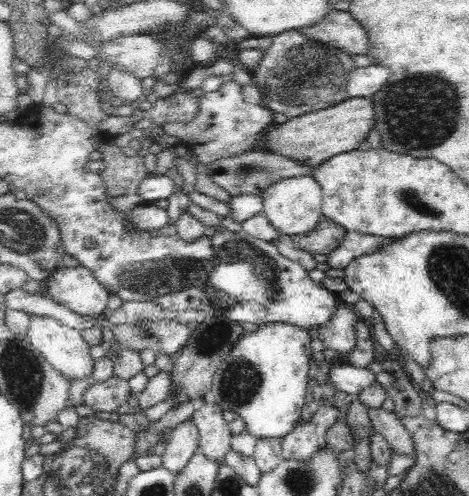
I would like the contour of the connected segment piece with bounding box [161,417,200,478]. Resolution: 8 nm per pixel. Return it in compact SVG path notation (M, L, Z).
M188 418L178 424L172 431L172 437L165 446L162 454L162 465L174 473L175 478L180 469L188 464L189 458L196 453L200 444L200 433L196 428L193 418Z

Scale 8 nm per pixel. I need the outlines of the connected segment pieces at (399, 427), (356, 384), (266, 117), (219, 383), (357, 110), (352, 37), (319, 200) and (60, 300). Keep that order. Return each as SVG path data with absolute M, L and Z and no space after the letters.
M368 407L367 409L374 430L384 436L392 452L413 457L415 448L411 434L406 430L406 427L400 422L395 413L385 413L382 407Z
M334 360L329 366L327 381L337 391L358 396L367 386L376 381L374 373L367 368L354 367L345 360Z
M231 79L223 81L216 92L198 96L198 114L190 122L165 122L162 125L165 134L181 138L182 144L192 150L203 165L253 149L260 142L264 130L273 123L274 112L263 104L246 102L241 88L242 85Z
M266 323L259 325L256 332L246 332L238 344L220 362L212 378L209 397L224 410L232 410L246 420L246 430L258 439L282 439L292 432L299 421L302 406L306 404L306 388L310 358L313 355L308 329L286 323Z
M343 97L340 104L332 105L332 108L307 112L304 116L297 116L270 127L266 140L272 154L282 155L296 163L316 168L333 156L357 149L361 142L367 140L368 132L374 128L375 120L376 111L371 98Z
M332 10L328 12L327 16L320 18L316 24L308 26L308 28L300 28L300 34L304 38L312 39L314 42L326 44L326 46L336 47L336 52L344 51L344 56L348 56L348 60L352 60L352 70L354 67L354 60L351 55L354 54L367 54L368 55L368 33L364 27L360 26L350 11Z
M312 175L284 178L269 186L261 195L263 213L269 224L282 235L296 236L311 232L323 216L323 194L320 183Z
M83 267L56 268L45 280L44 290L54 301L77 315L96 317L108 309L109 290L96 281L92 271Z

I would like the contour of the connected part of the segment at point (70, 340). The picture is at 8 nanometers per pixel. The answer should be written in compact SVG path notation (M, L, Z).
M29 315L29 332L25 335L31 344L44 356L46 360L68 380L81 380L90 376L94 370L94 357L91 356L91 347L83 340L81 331L70 328L62 324L59 320L54 320L51 316L31 316Z

